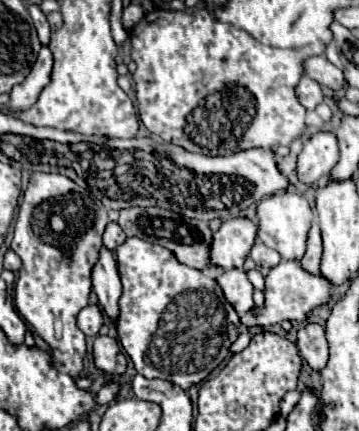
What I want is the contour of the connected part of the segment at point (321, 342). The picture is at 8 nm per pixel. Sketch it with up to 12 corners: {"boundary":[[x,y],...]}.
{"boundary":[[319,323],[297,333],[297,347],[311,369],[327,365],[327,339]]}

